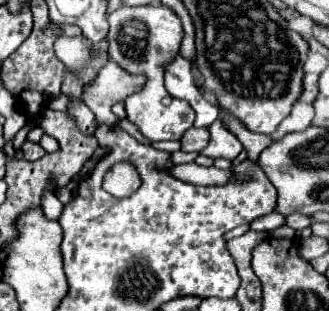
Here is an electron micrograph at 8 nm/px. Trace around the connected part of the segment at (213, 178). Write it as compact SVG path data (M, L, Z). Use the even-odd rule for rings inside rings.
M190 162L190 164L178 164L170 170L172 176L192 182L196 186L214 186L214 184L226 184L228 180L234 180L232 170L220 170L215 166L204 167Z

